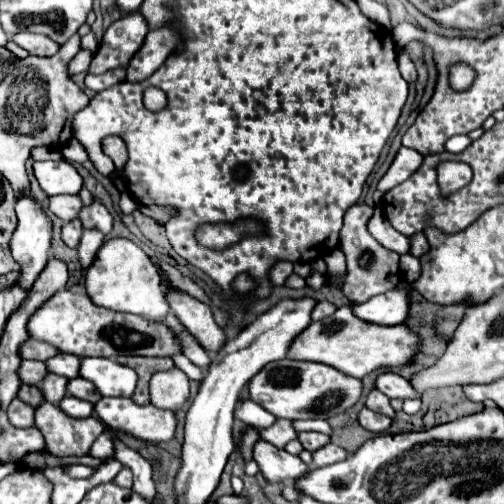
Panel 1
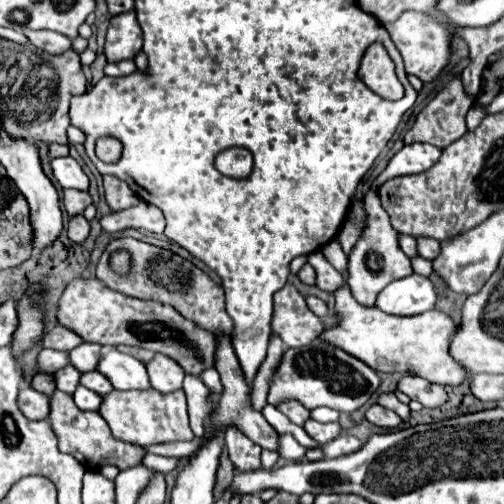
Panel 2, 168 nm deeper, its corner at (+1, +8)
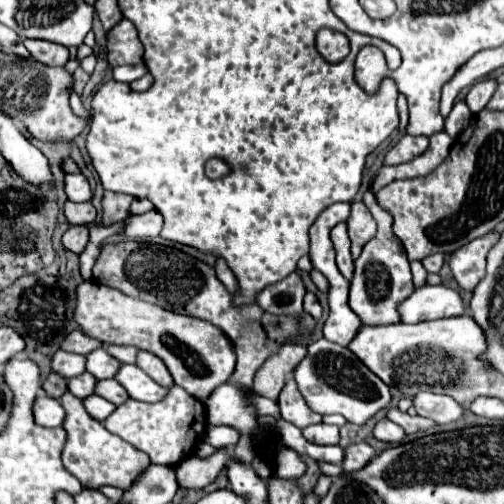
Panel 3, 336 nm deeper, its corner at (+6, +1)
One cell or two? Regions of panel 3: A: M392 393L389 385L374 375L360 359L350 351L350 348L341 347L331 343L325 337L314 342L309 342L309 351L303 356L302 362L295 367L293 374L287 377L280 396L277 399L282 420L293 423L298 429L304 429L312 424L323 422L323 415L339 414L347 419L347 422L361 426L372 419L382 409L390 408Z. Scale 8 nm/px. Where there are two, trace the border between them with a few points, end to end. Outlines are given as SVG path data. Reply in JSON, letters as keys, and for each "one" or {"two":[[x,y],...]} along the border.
{"A":{"two":[[293,374],[294,382],[305,403],[312,410],[322,415]]}}

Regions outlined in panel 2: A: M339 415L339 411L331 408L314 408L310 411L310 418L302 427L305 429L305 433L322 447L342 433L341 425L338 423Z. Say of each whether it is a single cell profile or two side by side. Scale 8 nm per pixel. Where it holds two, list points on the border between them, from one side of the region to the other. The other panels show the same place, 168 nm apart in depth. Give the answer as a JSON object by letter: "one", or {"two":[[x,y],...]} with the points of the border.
{"A":{"two":[[310,418],[322,422],[337,422]]}}

